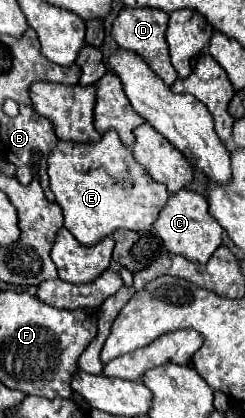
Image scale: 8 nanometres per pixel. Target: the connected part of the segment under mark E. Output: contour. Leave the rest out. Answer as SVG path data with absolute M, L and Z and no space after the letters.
M107 130L99 142L89 144L57 140L47 164L51 190L65 216L65 228L83 246L93 246L121 228L149 232L169 198L165 184L153 180L151 174L133 160L133 152L123 146L115 130Z

